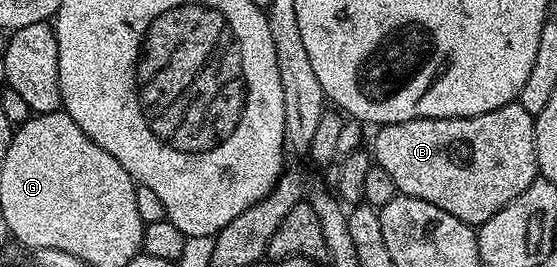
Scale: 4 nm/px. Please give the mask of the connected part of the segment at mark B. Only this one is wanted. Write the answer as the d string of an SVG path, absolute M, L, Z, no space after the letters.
M515 102L470 119L412 119L386 123L376 128L371 155L376 166L387 169L400 194L427 201L464 223L480 225L495 217L503 205L515 201L527 185L538 179L534 122L534 115L527 113L520 102Z

